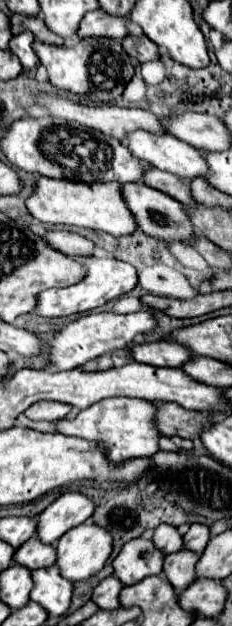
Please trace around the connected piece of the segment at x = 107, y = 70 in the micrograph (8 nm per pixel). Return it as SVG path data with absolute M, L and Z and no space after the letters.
M80 40L72 48L56 48L50 44L32 44L40 64L48 70L48 80L52 86L62 88L66 92L86 96L94 104L108 104L122 96L126 84L134 76L134 68L130 64L128 54L122 50L118 40Z

